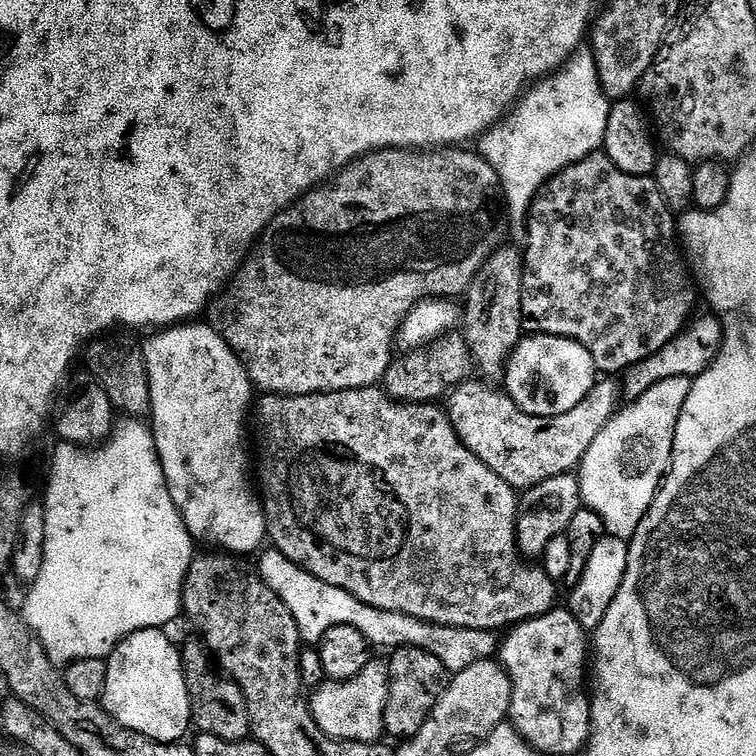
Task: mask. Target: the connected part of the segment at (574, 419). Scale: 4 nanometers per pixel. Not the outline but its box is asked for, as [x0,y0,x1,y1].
[453,392,608,492]

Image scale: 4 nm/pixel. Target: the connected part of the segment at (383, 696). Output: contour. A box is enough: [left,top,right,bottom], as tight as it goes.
[310,662,388,745]

